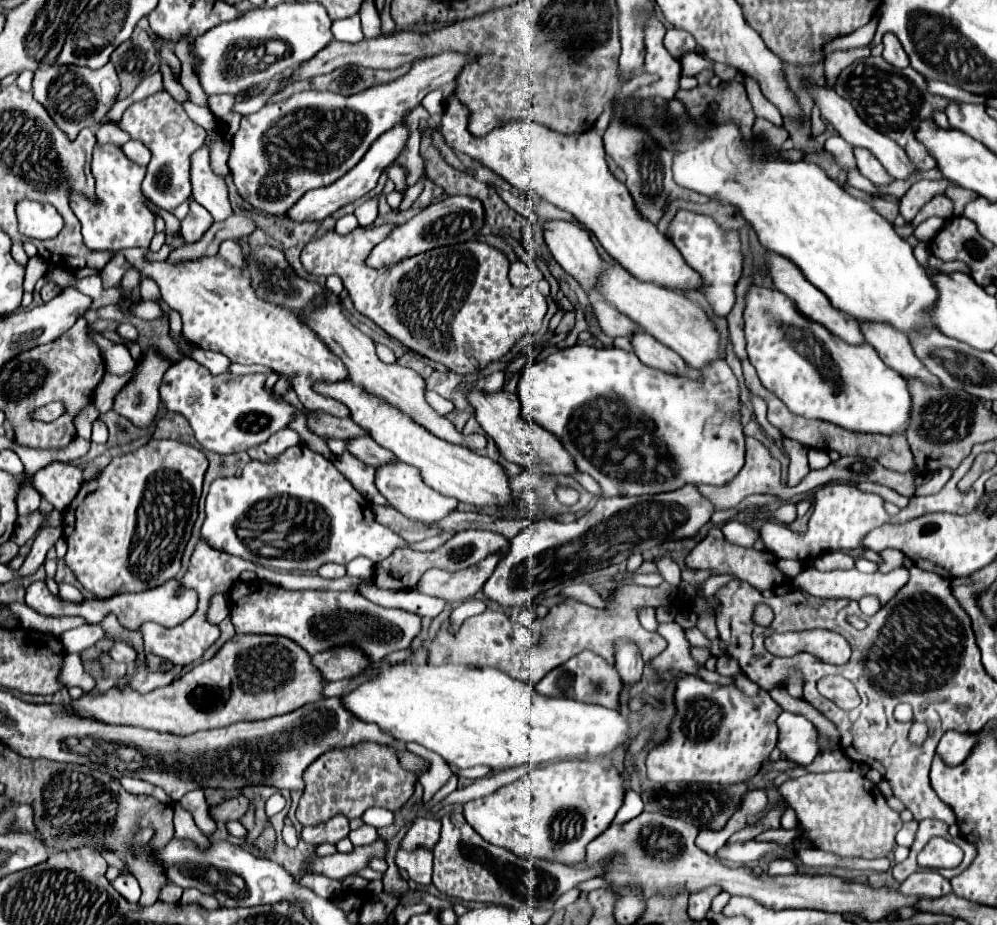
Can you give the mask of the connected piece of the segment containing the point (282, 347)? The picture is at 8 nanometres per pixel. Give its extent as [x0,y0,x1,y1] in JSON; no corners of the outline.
[119,248,351,418]

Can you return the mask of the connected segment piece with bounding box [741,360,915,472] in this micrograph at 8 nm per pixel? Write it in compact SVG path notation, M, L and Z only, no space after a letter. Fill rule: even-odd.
M741 360L743 362L743 374L745 374L745 384L747 388L751 390L753 396L759 396L767 402L767 420L777 426L783 436L787 438L793 438L797 442L801 442L803 446L807 448L821 448L821 450L837 450L841 456L865 456L865 458L873 458L877 460L881 466L885 466L887 470L893 470L893 472L911 472L915 466L913 462L913 454L911 454L911 448L905 440L903 434L893 434L893 438L885 436L885 434L861 434L861 432L851 432L851 430L845 430L837 424L831 424L831 422L825 422L825 420L809 420L809 418L803 418L799 414L793 414L789 412L789 408L771 392L767 390L755 368L747 362L747 360Z

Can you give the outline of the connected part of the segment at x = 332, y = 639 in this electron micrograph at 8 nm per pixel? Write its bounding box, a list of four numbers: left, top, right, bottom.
[229,580,421,662]

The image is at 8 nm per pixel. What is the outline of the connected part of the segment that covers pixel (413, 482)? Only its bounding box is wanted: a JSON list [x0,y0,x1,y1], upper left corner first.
[375,464,457,526]

